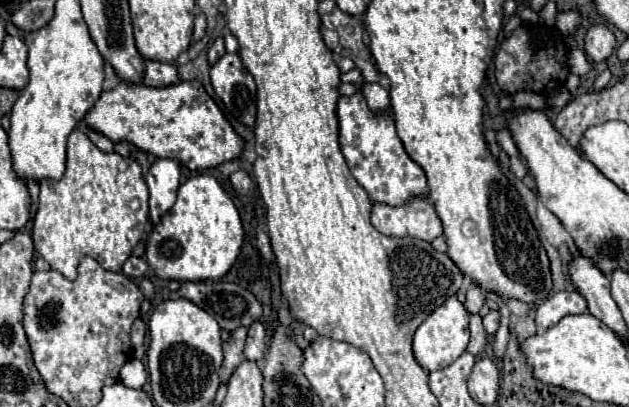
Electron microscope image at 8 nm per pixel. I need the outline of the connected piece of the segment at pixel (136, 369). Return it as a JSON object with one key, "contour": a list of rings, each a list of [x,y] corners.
{"contour":[[[130,359],[124,363],[124,367],[120,369],[120,383],[126,387],[134,387],[140,389],[146,381],[146,369],[142,365],[140,359]]]}

